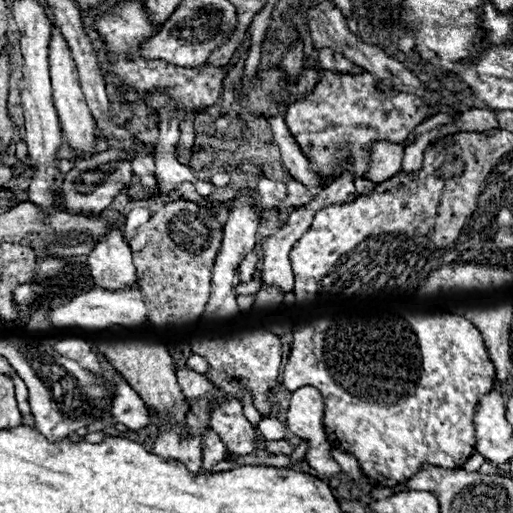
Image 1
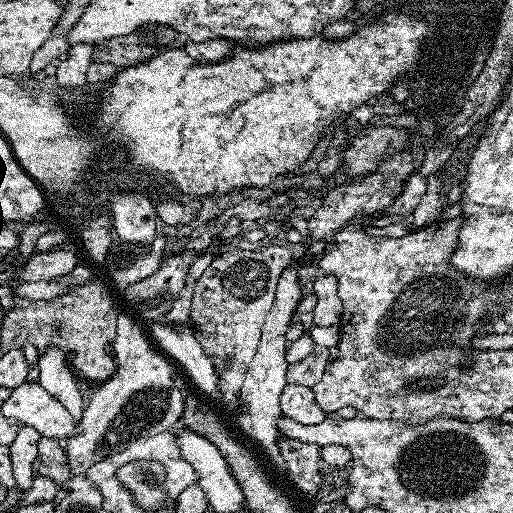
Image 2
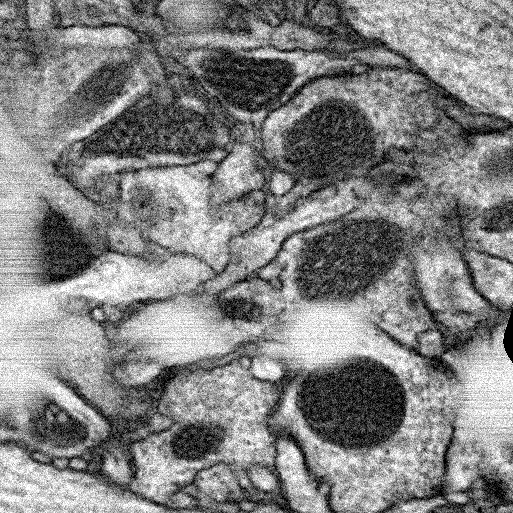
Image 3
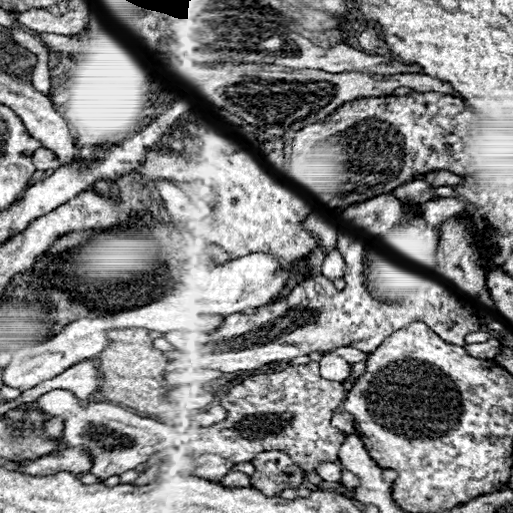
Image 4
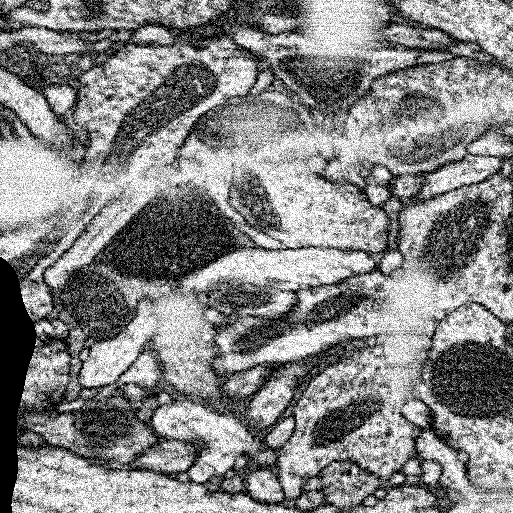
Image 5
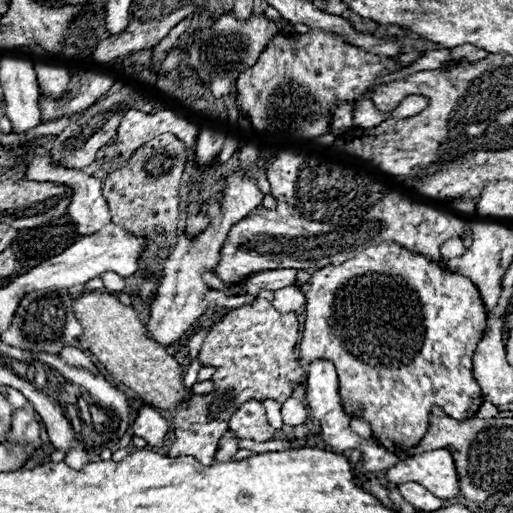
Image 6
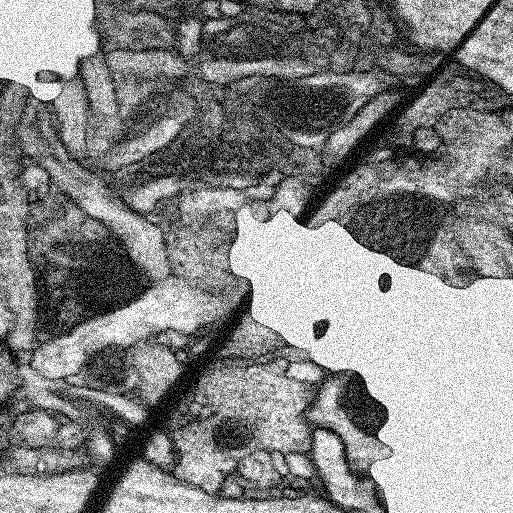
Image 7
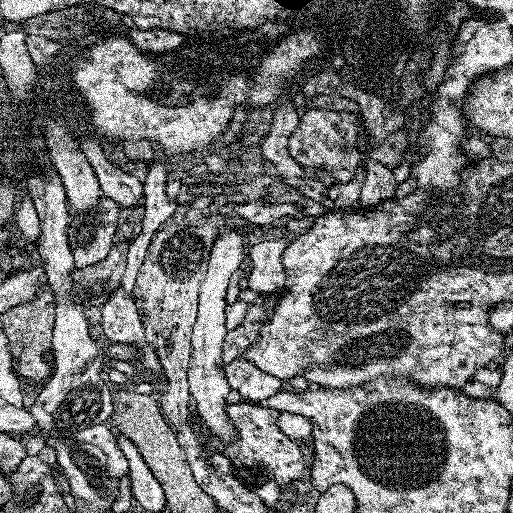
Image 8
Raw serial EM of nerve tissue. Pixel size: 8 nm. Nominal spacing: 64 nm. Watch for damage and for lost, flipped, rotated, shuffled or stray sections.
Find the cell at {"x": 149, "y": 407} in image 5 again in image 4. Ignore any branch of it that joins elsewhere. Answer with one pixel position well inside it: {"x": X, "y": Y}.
{"x": 54, "y": 429}

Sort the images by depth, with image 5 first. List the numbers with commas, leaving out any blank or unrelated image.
5, 4, 3, 7, 6, 1, 8, 2

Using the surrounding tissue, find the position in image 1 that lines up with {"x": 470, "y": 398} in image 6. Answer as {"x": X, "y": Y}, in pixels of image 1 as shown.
{"x": 462, "y": 448}

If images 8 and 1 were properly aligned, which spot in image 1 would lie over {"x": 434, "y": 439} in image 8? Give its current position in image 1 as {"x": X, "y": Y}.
{"x": 406, "y": 352}

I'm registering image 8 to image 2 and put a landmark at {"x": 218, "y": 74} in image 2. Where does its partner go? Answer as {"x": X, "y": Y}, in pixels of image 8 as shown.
{"x": 162, "y": 58}

